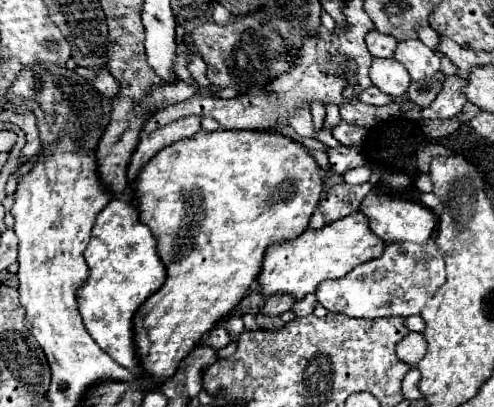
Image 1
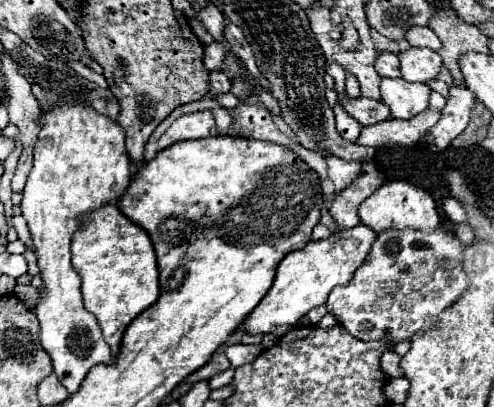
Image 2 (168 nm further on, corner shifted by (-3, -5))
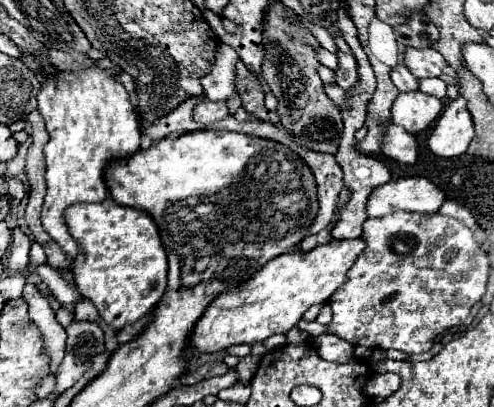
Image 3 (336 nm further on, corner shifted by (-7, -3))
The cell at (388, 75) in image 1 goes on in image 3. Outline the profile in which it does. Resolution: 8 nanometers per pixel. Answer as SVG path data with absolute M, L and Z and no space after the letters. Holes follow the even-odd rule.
M405 91L399 93L393 101L391 119L395 125L401 125L409 133L419 133L439 117L441 109L441 99L427 95L423 91Z

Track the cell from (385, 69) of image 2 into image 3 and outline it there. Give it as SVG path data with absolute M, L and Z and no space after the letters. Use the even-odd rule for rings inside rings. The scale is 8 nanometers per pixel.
M395 65L391 69L391 81L395 83L395 87L399 91L415 91L415 89L419 89L417 87L419 81L409 73L409 69L405 65Z

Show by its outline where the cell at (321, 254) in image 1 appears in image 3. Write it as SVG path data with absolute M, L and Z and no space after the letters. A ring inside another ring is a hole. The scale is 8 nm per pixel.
M363 237L353 241L331 239L307 253L297 249L271 259L247 281L247 285L221 293L207 307L207 313L203 313L191 333L191 347L201 353L213 353L237 343L257 343L275 333L291 331L309 307L325 303L347 281L347 271L355 265L363 249Z

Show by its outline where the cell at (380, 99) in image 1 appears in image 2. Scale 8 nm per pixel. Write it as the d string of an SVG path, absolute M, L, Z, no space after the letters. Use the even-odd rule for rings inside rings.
M345 93L343 95L343 107L363 127L369 127L369 125L375 125L375 123L391 119L391 113L387 111L387 105L383 101L373 101L369 97L349 99L347 93Z

